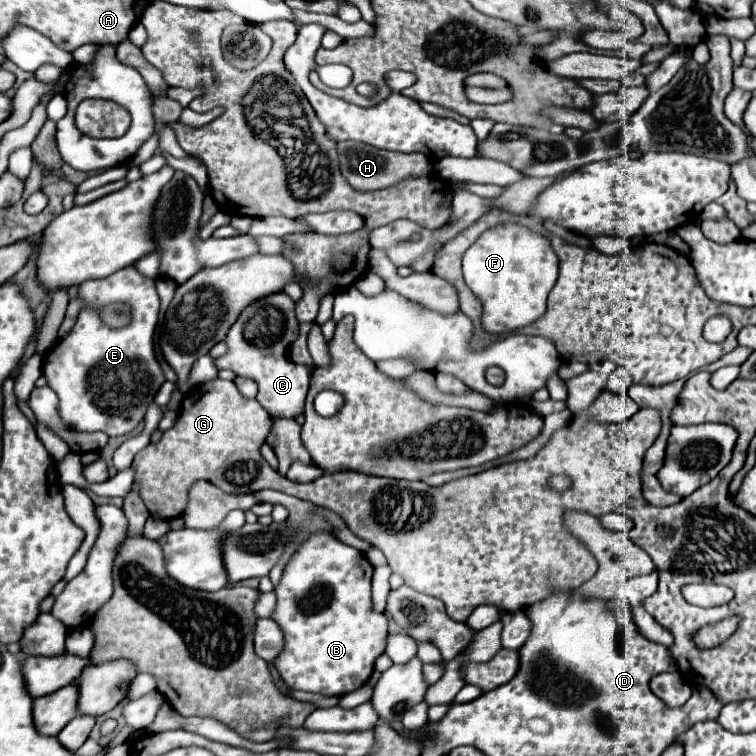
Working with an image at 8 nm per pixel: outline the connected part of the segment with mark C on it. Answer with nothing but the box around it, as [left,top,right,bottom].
[217,292,311,418]

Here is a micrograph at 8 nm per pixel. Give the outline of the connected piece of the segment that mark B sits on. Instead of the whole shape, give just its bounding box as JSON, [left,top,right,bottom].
[273,532,387,696]

